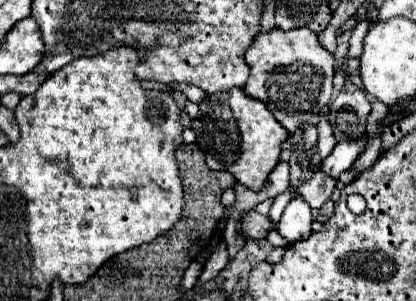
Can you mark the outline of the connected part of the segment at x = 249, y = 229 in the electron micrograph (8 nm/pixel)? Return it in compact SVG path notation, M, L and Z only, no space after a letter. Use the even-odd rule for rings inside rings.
M249 210L243 214L243 236L245 240L261 240L267 236L267 232L273 228L267 216L257 214L255 210Z

